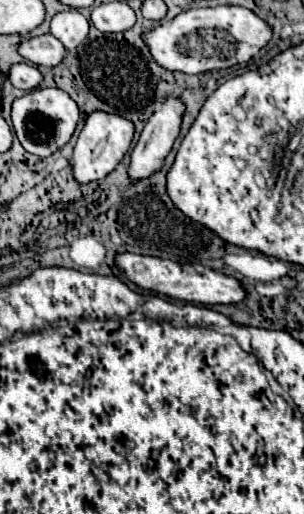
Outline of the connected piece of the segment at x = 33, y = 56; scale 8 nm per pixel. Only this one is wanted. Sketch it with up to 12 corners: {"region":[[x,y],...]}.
{"region":[[52,34],[22,40],[18,54],[38,66],[56,66],[64,46]]}

